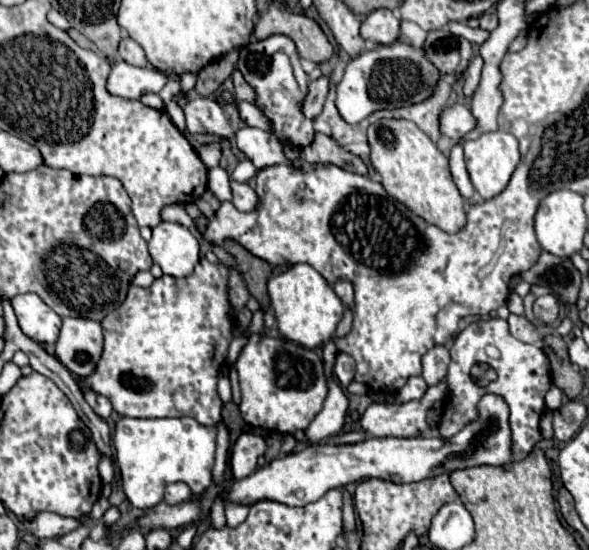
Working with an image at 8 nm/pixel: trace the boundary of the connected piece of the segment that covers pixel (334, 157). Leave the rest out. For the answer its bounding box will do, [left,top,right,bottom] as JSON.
[300,133,368,175]

